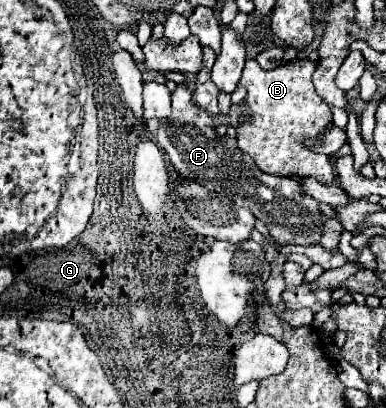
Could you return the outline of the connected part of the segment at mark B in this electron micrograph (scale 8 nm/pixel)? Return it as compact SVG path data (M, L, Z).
M246 60L240 86L248 90L248 96L240 104L244 122L236 128L238 148L250 154L250 158L262 172L278 176L312 176L322 184L332 184L336 176L330 158L324 154L316 154L302 144L308 138L318 140L326 126L332 122L330 106L314 90L314 70L316 62L310 60L296 60L274 70L262 70L256 60Z

